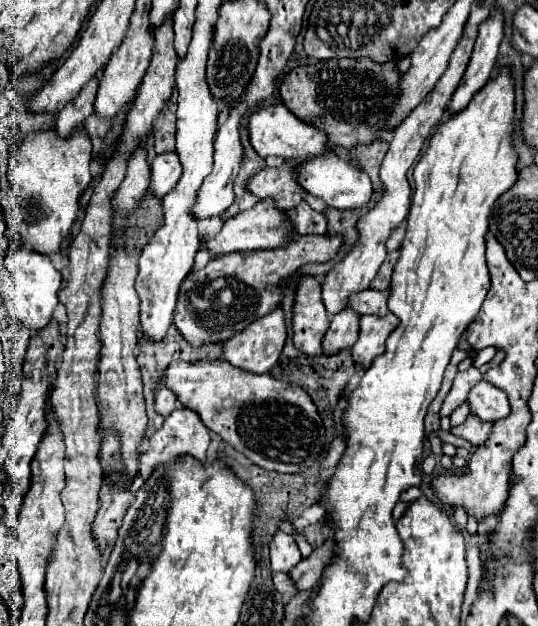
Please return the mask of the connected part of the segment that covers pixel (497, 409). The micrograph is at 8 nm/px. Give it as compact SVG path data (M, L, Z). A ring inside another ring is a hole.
M481 381L471 389L467 403L471 405L471 413L483 421L499 421L511 413L507 395L487 381Z

